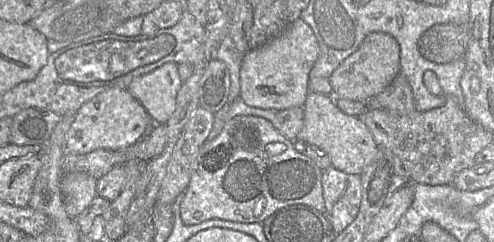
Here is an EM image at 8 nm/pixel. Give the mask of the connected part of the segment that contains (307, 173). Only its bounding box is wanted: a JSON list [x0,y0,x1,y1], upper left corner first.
[180,116,324,225]

